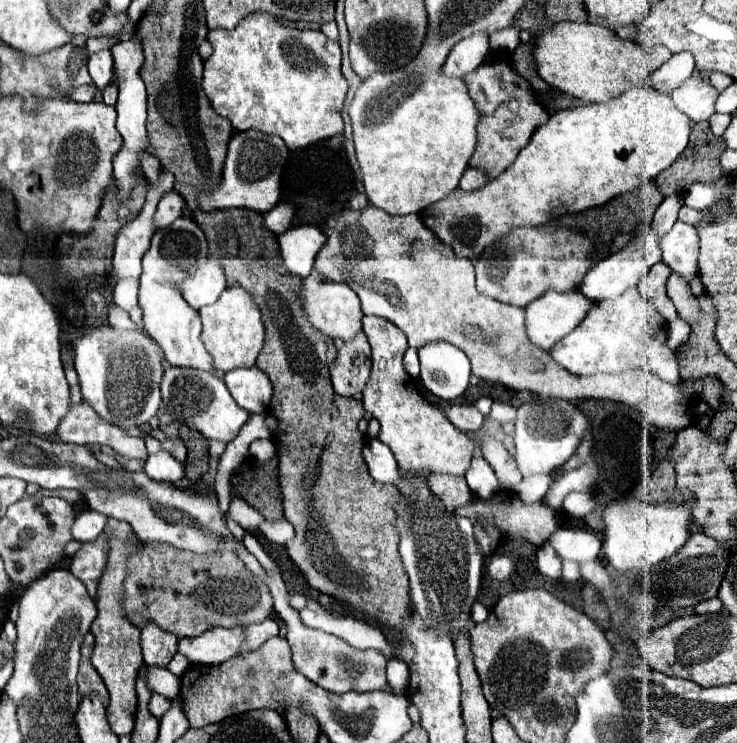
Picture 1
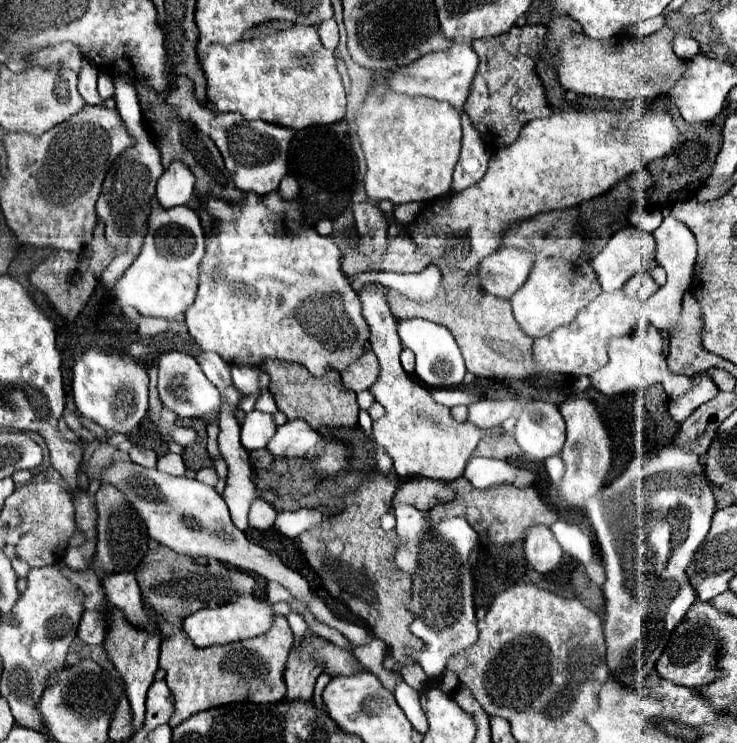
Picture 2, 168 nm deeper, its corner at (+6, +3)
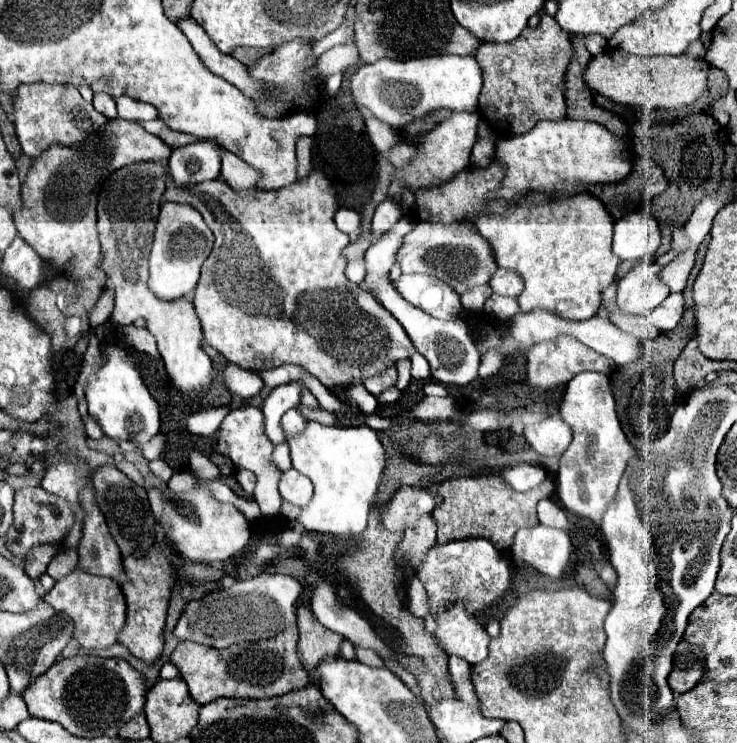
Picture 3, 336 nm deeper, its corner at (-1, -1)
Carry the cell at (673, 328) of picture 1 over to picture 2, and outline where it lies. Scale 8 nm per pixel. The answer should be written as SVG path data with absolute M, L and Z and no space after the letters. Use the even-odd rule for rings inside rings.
M667 216L663 224L653 232L657 240L657 250L655 250L655 260L659 266L665 268L667 272L667 282L665 286L659 288L657 294L653 294L645 304L647 304L647 316L653 326L659 330L671 330L671 326L677 324L679 314L681 314L681 298L683 294L691 288L693 282L693 266L695 266L695 256L697 256L697 242L693 232L679 222L673 216Z

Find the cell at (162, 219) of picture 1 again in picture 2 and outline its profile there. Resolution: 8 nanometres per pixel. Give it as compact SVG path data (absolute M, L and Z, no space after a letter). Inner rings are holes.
M173 160L171 166L165 168L157 182L157 198L163 208L181 206L191 200L195 186L195 176L189 172L189 166L181 164L179 160Z

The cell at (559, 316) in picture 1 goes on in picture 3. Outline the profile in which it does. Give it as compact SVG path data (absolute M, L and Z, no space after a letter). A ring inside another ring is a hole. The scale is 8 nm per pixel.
M494 160L488 168L466 168L462 170L454 180L450 180L446 186L428 188L416 192L416 220L432 222L432 224L444 224L452 226L458 222L470 222L480 230L480 234L490 240L494 248L494 256L500 268L516 270L524 280L524 290L518 296L520 312L532 312L532 310L546 310L550 314L556 314L564 320L588 320L598 314L602 304L602 292L614 282L616 268L620 260L612 256L612 228L614 222L602 202L590 194L580 194L572 198L546 198L538 194L530 194L526 198L518 198L514 204L506 204L502 200L498 202L484 202L486 192L500 186L500 180L504 176L504 168Z

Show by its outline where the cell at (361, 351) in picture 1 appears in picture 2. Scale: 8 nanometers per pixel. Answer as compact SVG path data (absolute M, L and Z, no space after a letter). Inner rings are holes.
M367 350L355 364L351 364L345 372L341 372L341 382L347 390L353 392L361 392L361 390L369 390L379 376L379 362L377 356Z

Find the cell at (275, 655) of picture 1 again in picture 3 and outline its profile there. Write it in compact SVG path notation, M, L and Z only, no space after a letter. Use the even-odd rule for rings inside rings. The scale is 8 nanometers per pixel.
M296 624L286 626L280 634L260 642L242 642L228 648L208 648L198 642L178 642L170 656L170 662L178 668L182 680L188 684L192 700L200 706L210 704L218 698L274 698L300 690L310 684L308 674L296 654L298 628Z

